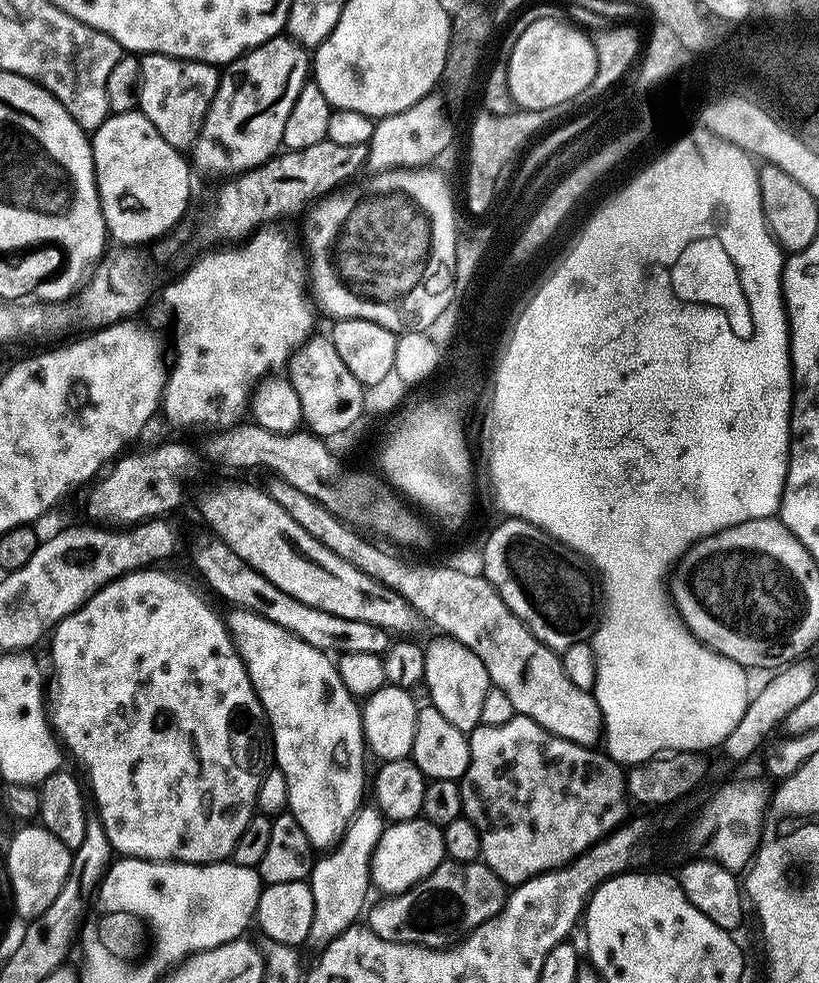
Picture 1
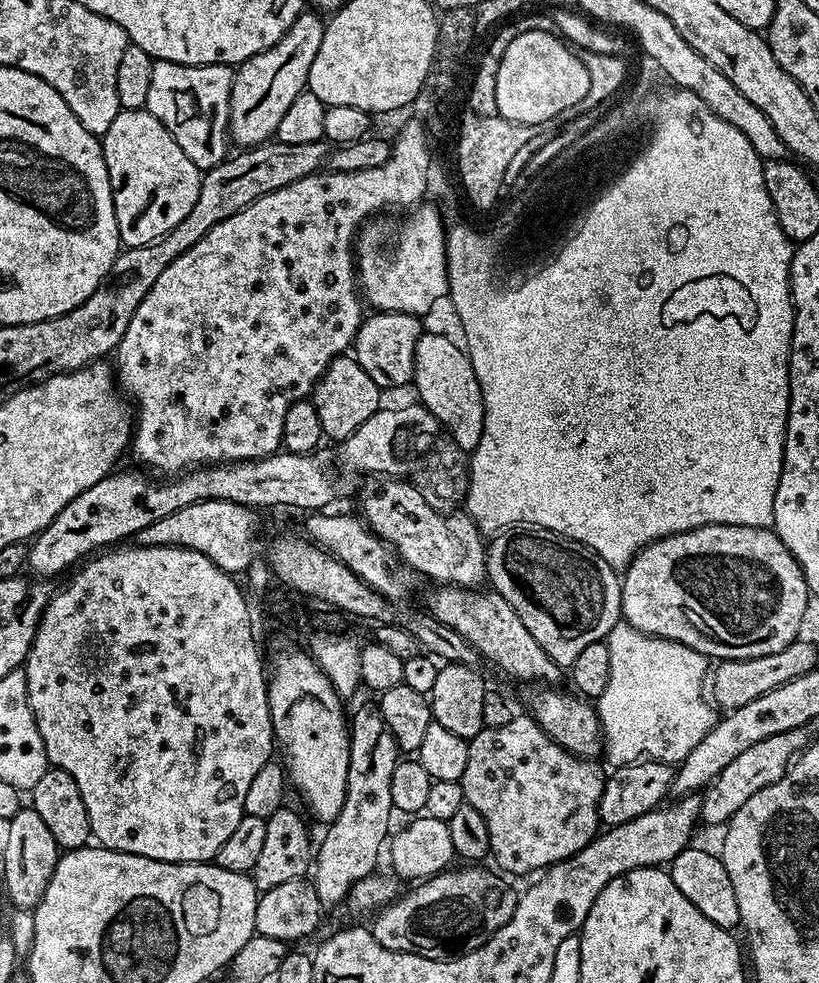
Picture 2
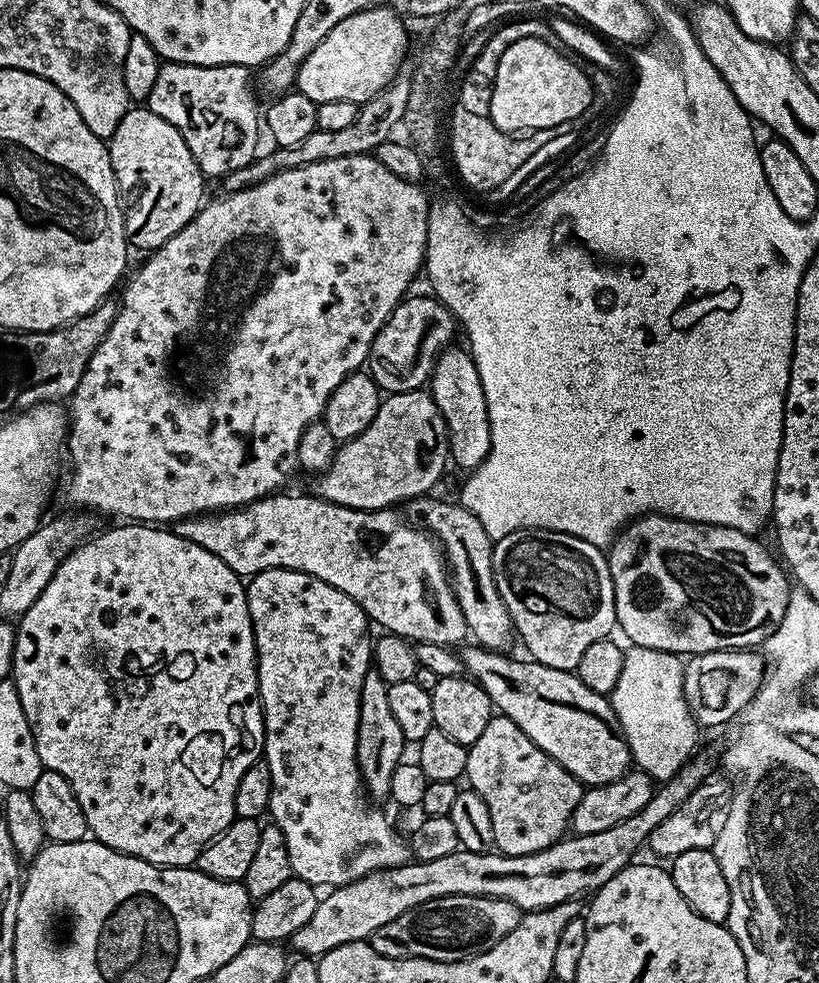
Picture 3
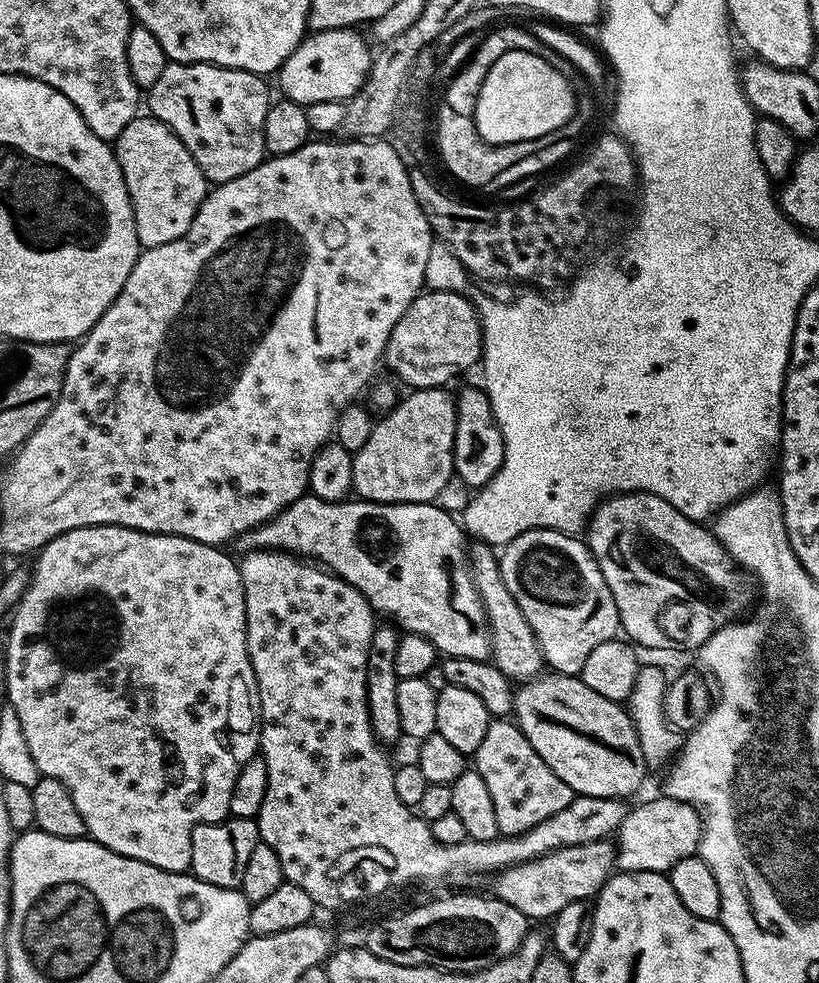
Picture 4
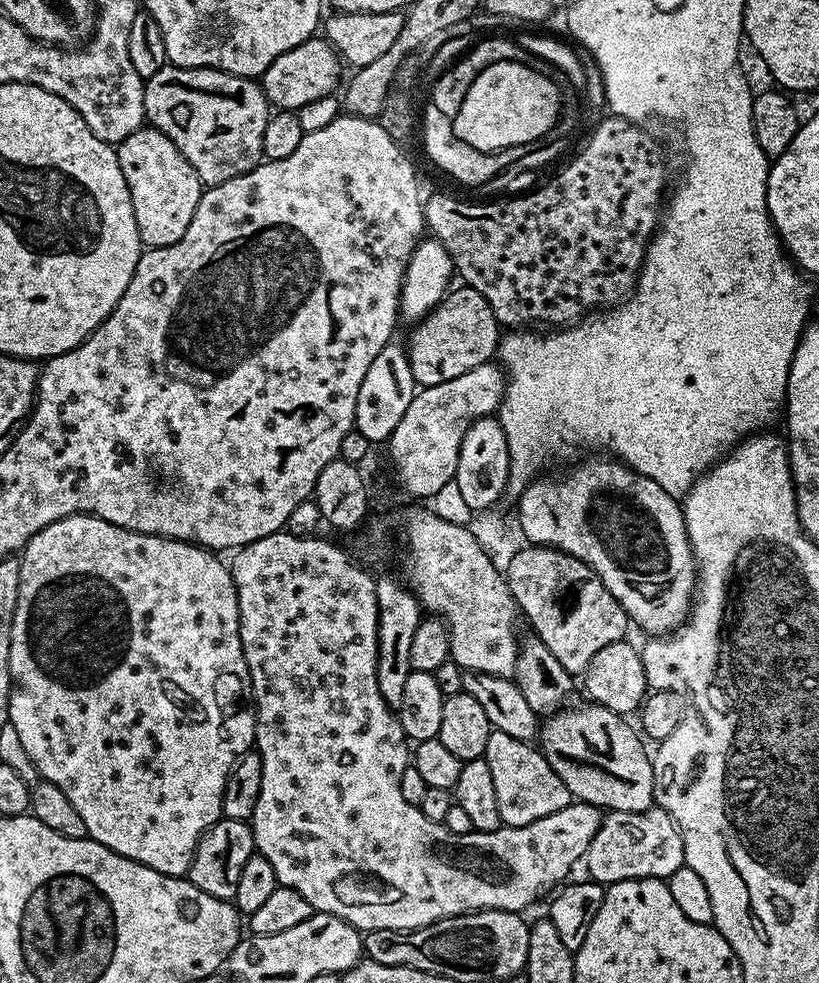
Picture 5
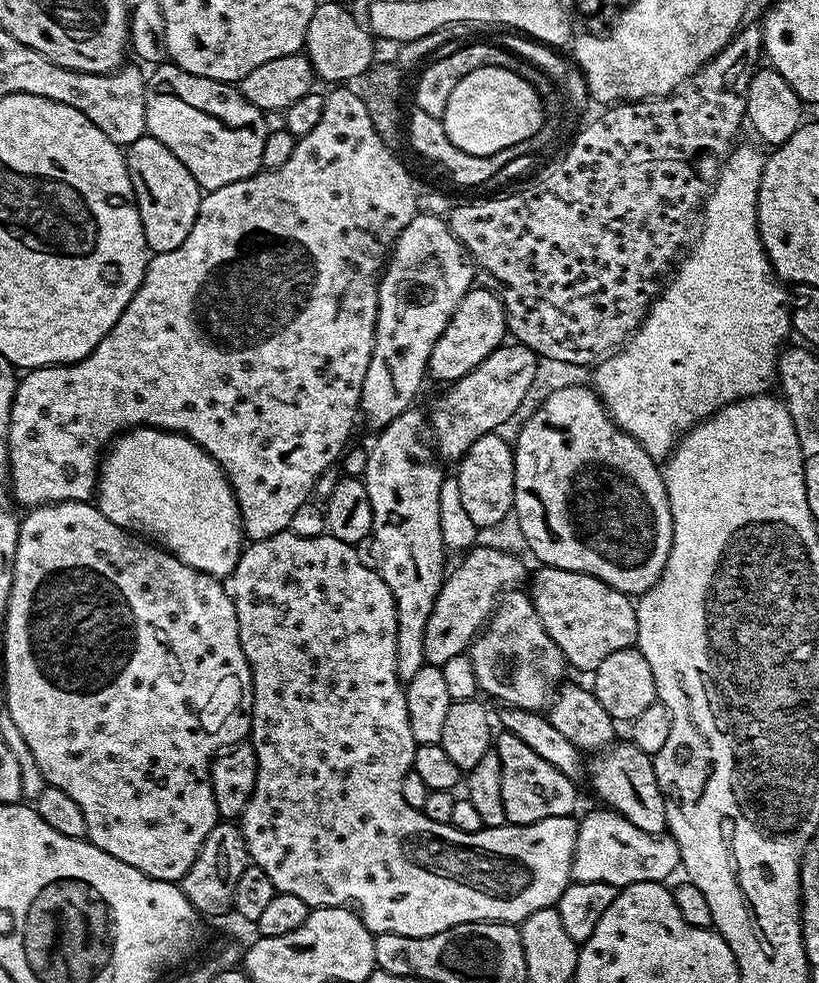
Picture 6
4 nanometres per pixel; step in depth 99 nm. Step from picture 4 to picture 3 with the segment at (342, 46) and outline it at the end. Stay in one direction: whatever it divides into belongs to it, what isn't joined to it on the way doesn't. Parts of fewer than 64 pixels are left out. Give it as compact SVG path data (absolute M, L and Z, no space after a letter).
M367 8L350 18L342 18L300 64L295 91L306 94L315 104L354 102L365 104L396 79L401 71L400 59L408 48L404 20L392 8Z

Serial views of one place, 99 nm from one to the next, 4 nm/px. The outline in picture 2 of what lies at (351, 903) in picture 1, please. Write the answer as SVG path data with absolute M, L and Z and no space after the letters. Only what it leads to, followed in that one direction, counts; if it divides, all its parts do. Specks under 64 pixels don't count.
M379 707L360 708L351 713L348 729L350 766L346 774L346 798L336 819L327 825L328 833L314 852L314 883L321 905L325 909L343 905L348 891L362 878L377 871L380 851L385 851L389 839L388 823L394 817L390 798L390 778L402 753L396 747L394 734L386 726Z

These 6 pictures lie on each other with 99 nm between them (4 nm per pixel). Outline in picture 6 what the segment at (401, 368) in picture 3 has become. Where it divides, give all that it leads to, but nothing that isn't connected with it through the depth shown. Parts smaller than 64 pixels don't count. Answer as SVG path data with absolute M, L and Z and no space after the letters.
M486 286L472 287L460 300L431 350L427 369L429 377L442 382L441 384L449 384L464 377L500 347L506 337L505 309L501 300Z

